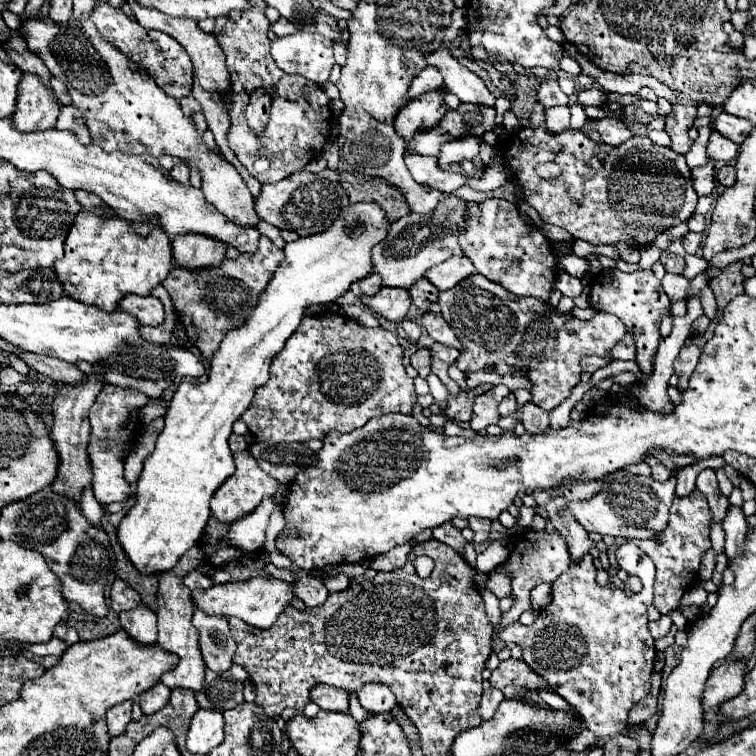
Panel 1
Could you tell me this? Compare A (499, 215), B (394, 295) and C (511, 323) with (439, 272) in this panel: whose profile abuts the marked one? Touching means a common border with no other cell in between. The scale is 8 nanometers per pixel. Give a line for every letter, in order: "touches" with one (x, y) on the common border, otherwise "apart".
A: touches (471, 261)
B: apart
C: touches (458, 282)

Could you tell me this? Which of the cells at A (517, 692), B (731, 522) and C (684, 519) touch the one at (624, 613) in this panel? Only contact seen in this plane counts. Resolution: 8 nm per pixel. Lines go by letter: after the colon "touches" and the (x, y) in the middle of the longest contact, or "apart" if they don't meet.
A: touches (537, 672)
B: apart
C: touches (654, 566)

